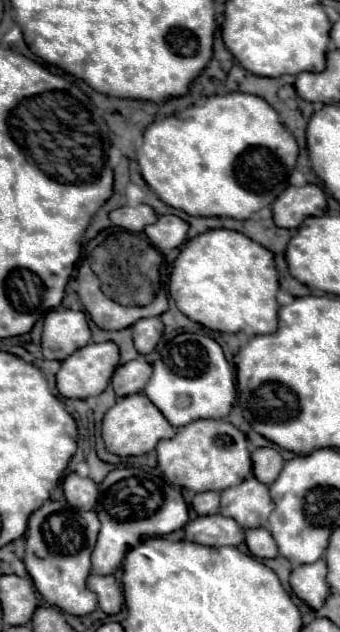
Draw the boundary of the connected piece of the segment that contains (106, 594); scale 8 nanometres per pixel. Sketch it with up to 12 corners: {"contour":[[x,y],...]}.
{"contour":[[90,575],[88,589],[98,595],[98,607],[114,615],[124,595],[110,577]]}

